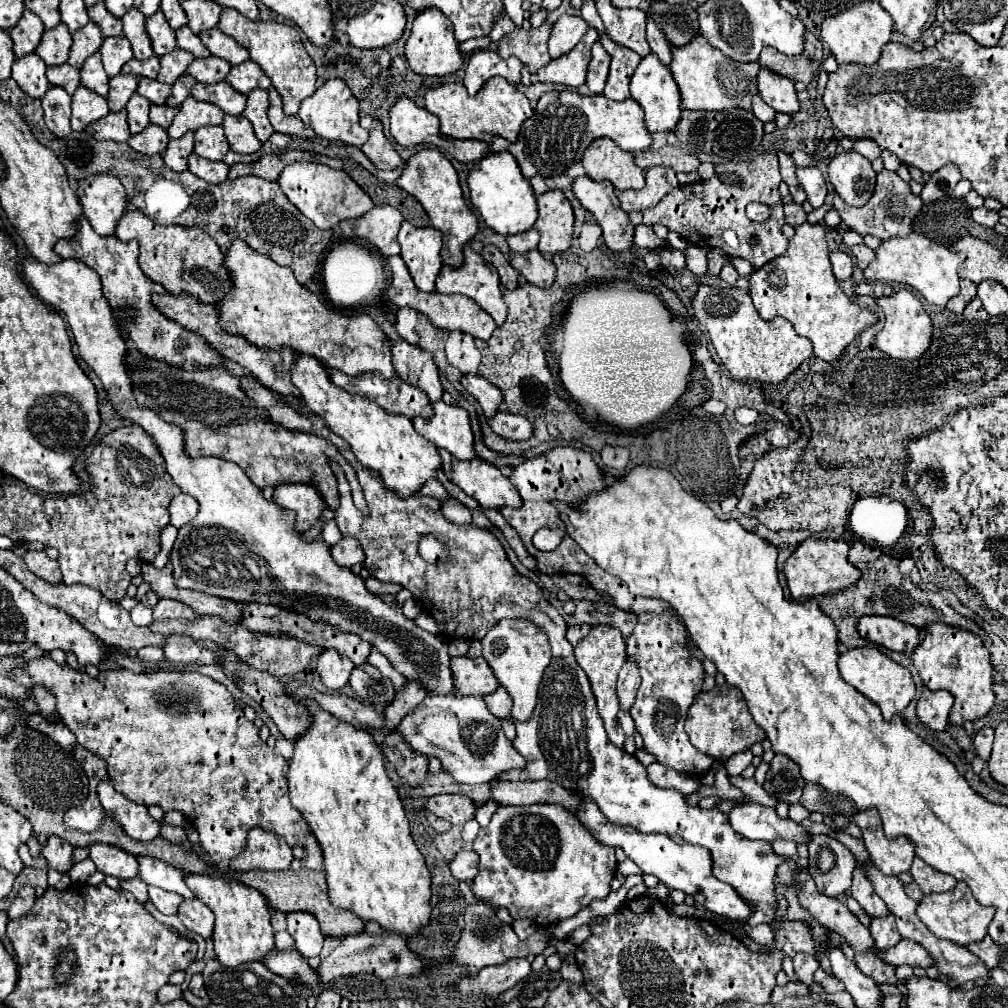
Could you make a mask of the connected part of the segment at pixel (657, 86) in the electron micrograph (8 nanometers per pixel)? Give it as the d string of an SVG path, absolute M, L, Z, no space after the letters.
M648 54L642 58L638 68L630 80L630 96L642 106L644 110L644 124L648 132L672 132L680 120L682 106L680 106L680 92L668 68L658 60L656 54Z

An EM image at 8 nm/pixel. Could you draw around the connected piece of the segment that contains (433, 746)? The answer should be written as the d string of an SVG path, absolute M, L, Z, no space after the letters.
M428 694L392 732L398 732L414 752L438 758L444 770L460 784L486 784L504 770L524 768L524 758L504 736L500 720L476 696Z

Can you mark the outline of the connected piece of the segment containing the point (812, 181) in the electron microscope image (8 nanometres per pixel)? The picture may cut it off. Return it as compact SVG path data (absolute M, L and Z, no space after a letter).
M808 166L808 168L796 168L796 176L798 176L800 186L808 194L808 202L812 204L812 208L820 208L828 194L822 172L816 166Z

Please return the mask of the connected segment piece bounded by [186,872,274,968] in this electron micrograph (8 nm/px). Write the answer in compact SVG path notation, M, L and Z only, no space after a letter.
M186 874L186 886L194 892L196 898L200 898L216 916L214 924L214 952L220 964L234 968L236 964L260 960L270 948L274 948L274 932L270 926L270 908L266 906L266 898L240 882L228 882L220 876L210 874Z

